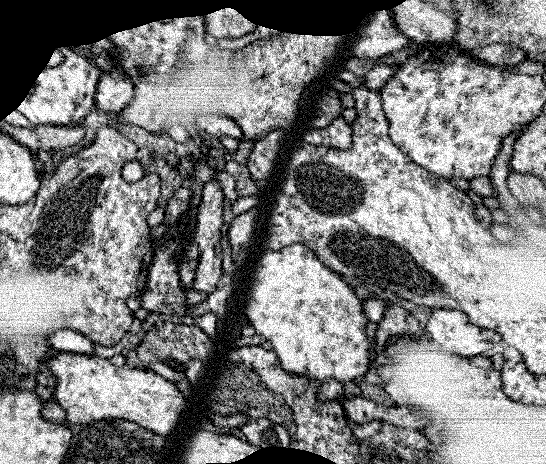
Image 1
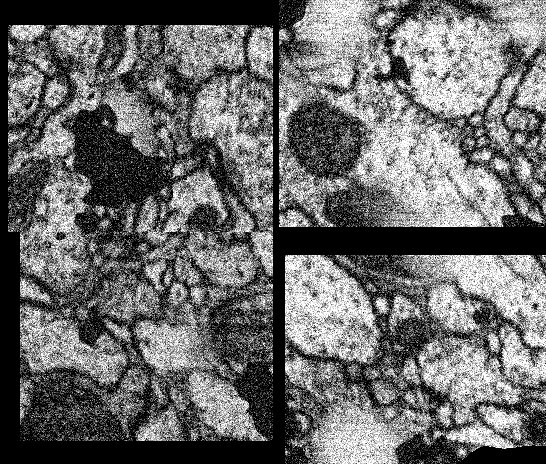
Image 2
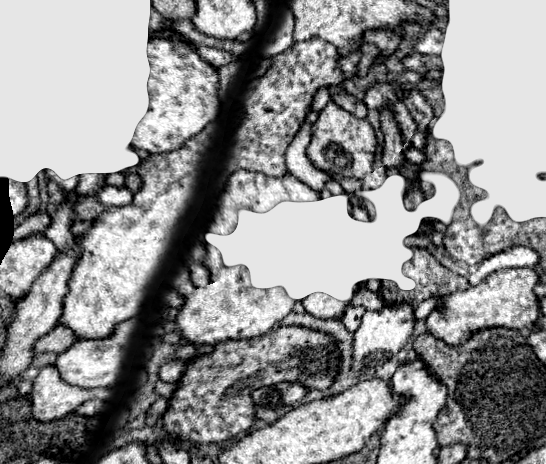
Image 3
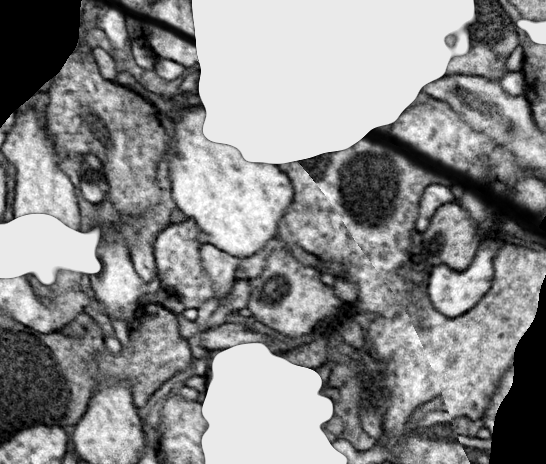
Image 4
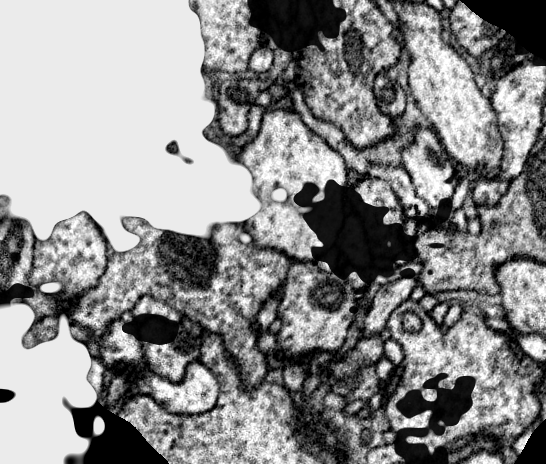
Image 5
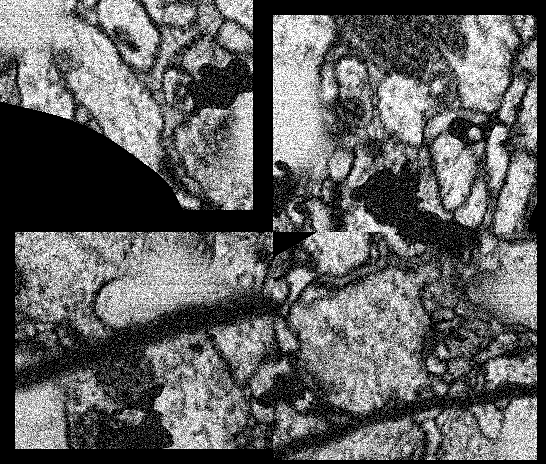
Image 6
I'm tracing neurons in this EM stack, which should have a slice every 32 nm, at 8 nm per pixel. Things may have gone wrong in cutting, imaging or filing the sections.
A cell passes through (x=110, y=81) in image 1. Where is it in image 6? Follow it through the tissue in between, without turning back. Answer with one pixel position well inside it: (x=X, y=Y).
(x=55, y=271)

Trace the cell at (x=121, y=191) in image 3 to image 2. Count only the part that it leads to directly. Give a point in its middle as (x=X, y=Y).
(x=479, y=156)

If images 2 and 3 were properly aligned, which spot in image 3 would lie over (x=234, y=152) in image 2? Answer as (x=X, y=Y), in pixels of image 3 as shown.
(x=301, y=96)

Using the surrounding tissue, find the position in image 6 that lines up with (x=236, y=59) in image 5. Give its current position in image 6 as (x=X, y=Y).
(x=365, y=157)

